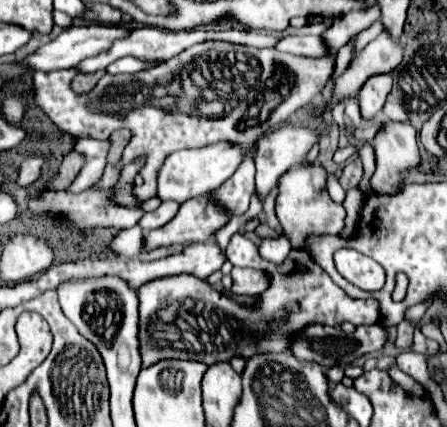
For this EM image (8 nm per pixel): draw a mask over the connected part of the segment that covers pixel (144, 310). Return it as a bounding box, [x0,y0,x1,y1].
[139,233,381,367]

